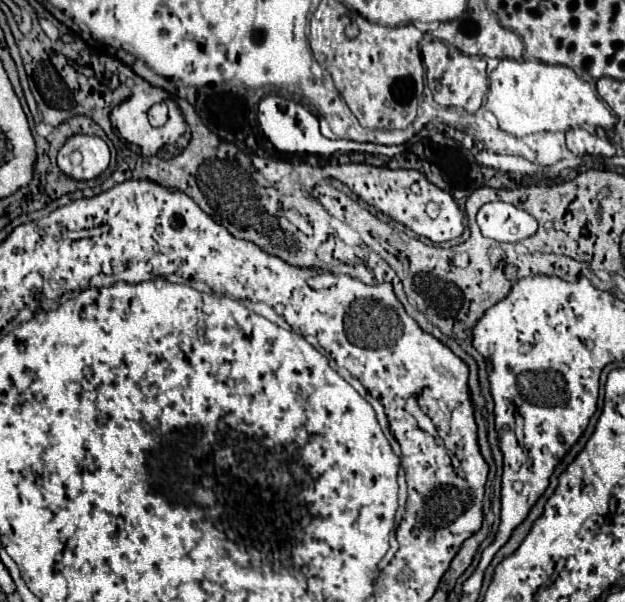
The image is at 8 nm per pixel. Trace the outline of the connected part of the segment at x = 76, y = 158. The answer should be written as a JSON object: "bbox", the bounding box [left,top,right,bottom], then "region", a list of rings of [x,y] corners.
{"bbox":[57,134,109,180],"region":[[[75,134],[61,146],[57,164],[73,180],[91,180],[107,168],[109,148],[97,136]]]}

